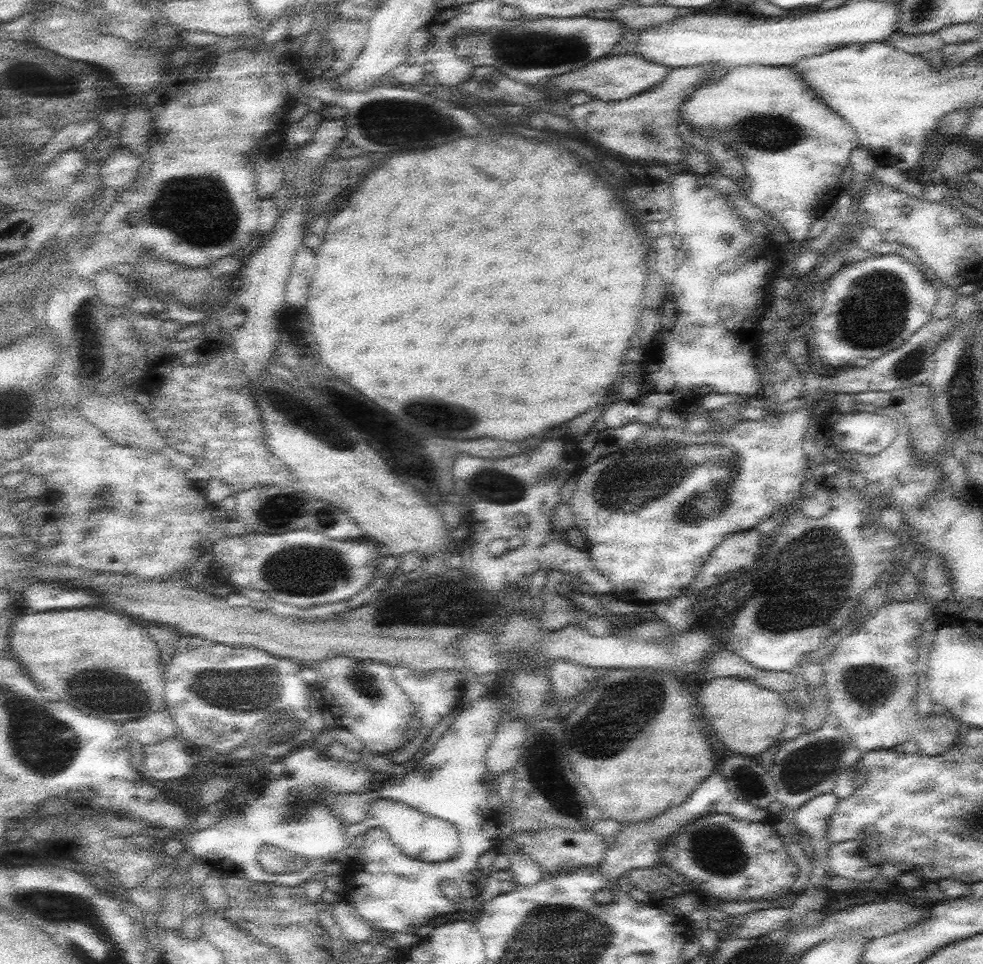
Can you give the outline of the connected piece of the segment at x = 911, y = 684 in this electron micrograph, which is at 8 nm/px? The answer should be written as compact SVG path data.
M930 552L919 578L923 582L923 586L914 600L892 601L882 606L854 634L848 634L842 638L833 655L825 659L823 672L828 688L828 699L830 699L830 710L826 721L818 730L800 734L798 738L782 744L768 770L777 788L777 800L785 807L780 815L784 820L780 825L775 826L775 830L781 836L790 856L799 866L796 882L791 888L793 894L800 895L806 888L813 869L811 858L806 855L800 845L802 832L797 830L798 826L794 819L794 814L804 806L803 804L815 796L832 792L838 773L843 768L856 767L855 764L860 762L868 752L890 749L901 746L908 741L915 741L919 746L920 753L942 755L952 749L952 745L958 740L958 724L950 724L950 720L942 720L942 716L938 716L938 724L928 725L924 724L926 718L918 717L917 652L919 636L925 630L924 624L936 621L938 618L938 603L943 602L953 594L951 574L947 570L945 560L937 552Z

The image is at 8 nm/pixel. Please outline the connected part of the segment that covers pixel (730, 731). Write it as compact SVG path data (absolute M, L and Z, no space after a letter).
M732 677L718 678L704 685L702 704L712 728L720 734L726 748L750 756L762 754L780 738L791 712L780 693L763 688L752 680Z

